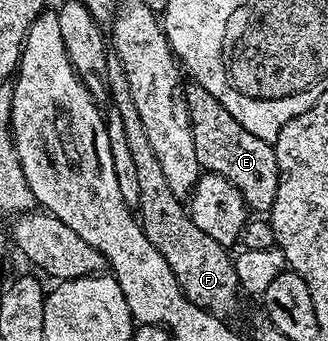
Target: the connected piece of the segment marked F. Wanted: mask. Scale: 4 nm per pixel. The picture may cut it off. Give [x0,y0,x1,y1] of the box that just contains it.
[106,52,242,319]

